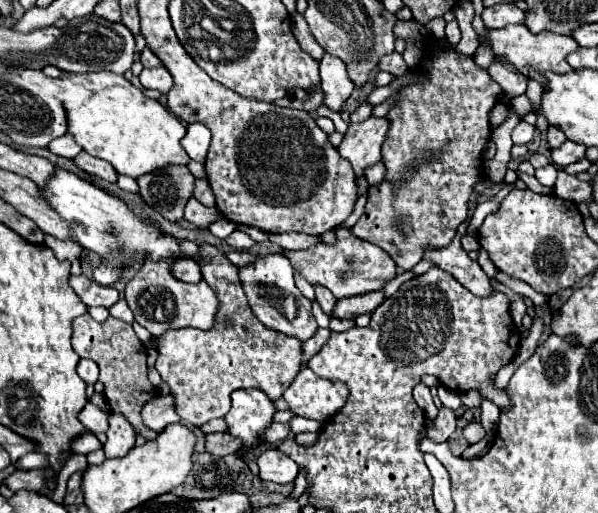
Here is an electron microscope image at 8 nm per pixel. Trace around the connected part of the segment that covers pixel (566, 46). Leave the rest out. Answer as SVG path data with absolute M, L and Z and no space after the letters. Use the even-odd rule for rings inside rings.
M507 25L503 29L487 29L487 35L479 35L479 45L491 47L495 59L505 59L509 61L519 73L523 73L529 79L543 81L541 73L543 71L553 71L553 73L569 73L571 67L565 61L565 57L575 51L579 45L565 35L557 33L537 33L533 35L525 25Z

